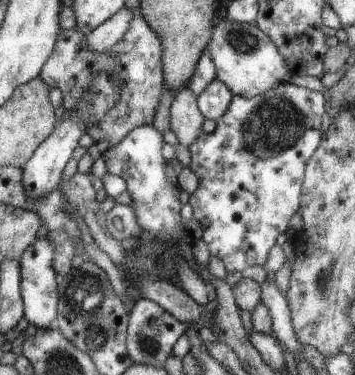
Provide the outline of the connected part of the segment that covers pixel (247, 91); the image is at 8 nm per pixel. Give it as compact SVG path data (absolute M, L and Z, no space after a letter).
M223 16L213 29L212 41L209 41L207 51L215 67L216 78L231 91L233 96L251 98L260 95L275 85L286 82L292 75L287 63L281 58L280 51L254 24L238 23Z

